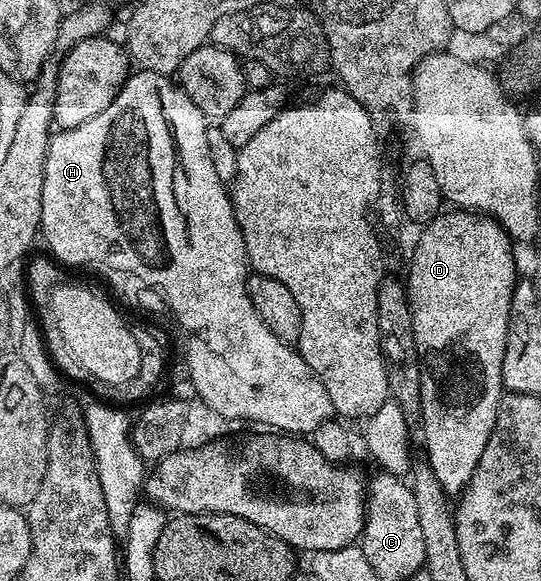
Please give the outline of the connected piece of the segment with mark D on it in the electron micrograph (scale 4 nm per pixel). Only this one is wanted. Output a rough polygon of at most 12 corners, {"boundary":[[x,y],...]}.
{"boundary":[[440,212],[405,276],[426,464],[473,479],[505,396],[515,277],[491,217]]}

